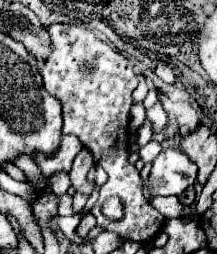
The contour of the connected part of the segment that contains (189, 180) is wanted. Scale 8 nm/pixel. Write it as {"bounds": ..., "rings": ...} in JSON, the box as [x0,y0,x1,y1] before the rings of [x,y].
{"bounds":[149,148,197,196],"rings":[[[179,148],[163,150],[149,174],[149,192],[153,196],[181,196],[197,180],[197,164]]]}

